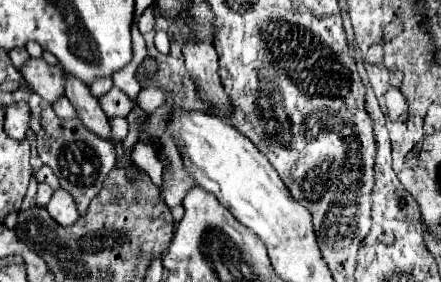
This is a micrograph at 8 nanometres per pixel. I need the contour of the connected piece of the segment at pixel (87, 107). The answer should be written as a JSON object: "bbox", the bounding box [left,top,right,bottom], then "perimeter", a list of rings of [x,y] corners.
{"bbox":[66,74,110,140],"perimeter":[[[66,74],[66,80],[68,80],[66,98],[76,108],[82,124],[90,132],[94,132],[96,136],[100,136],[102,140],[110,140],[110,122],[108,122],[106,114],[102,112],[102,108],[98,106],[98,98],[94,98],[90,94],[90,88],[84,82],[80,82],[78,78]]]}

